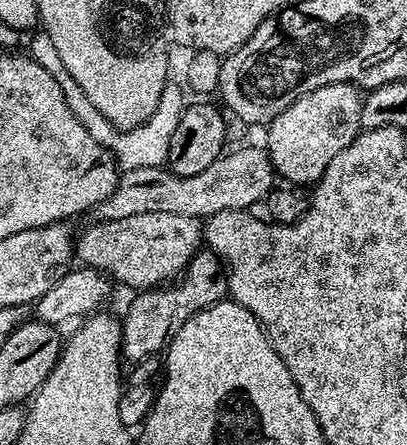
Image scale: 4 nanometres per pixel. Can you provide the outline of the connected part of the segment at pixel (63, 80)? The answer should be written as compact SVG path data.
M34 33L29 36L29 39L28 54L30 58L40 65L44 65L44 69L48 69L48 73L52 73L52 77L56 77L56 81L68 101L68 109L72 109L72 113L76 113L80 125L84 125L84 129L88 129L88 133L92 133L92 137L96 137L96 141L100 141L100 145L104 145L107 151L114 156L114 162L118 164L119 168L131 171L149 167L166 167L168 149L172 145L172 133L176 133L176 124L180 121L180 113L188 105L188 99L182 96L184 91L181 86L178 88L174 81L167 82L160 97L160 105L156 105L156 113L152 113L148 117L148 121L132 128L131 131L120 131L116 125L112 125L112 121L108 121L104 117L104 113L100 113L100 109L96 109L96 105L92 105L92 101L88 101L88 97L84 97L80 85L76 85L76 81L72 81L64 61L60 61L60 56L56 54L56 48L52 46L52 37L48 37L45 33Z

